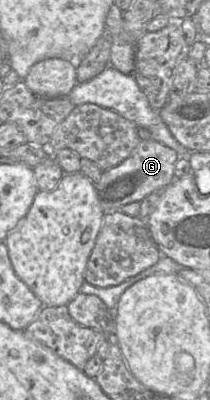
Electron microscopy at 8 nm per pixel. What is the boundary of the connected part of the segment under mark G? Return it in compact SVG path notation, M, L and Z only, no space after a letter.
M141 139L131 155L115 167L103 171L95 184L97 196L104 212L120 210L132 202L141 202L153 191L169 185L175 179L178 154L154 139Z

